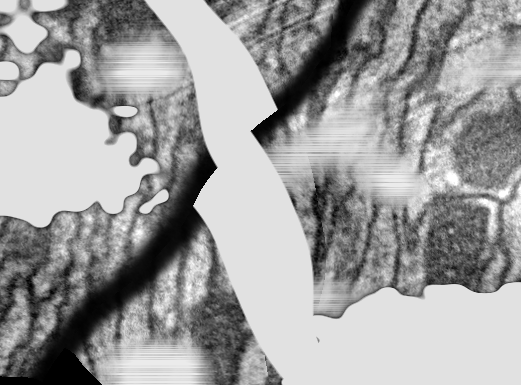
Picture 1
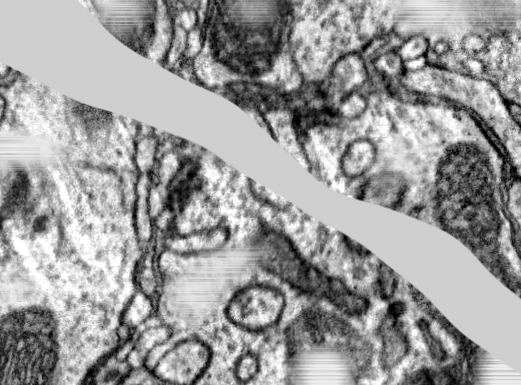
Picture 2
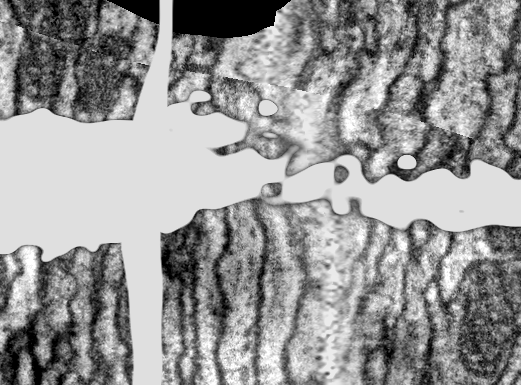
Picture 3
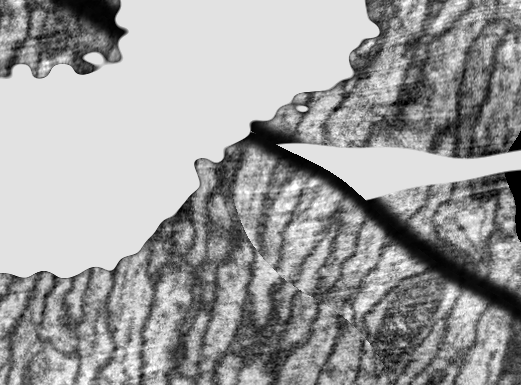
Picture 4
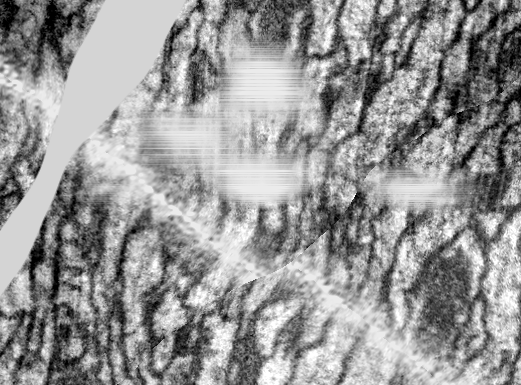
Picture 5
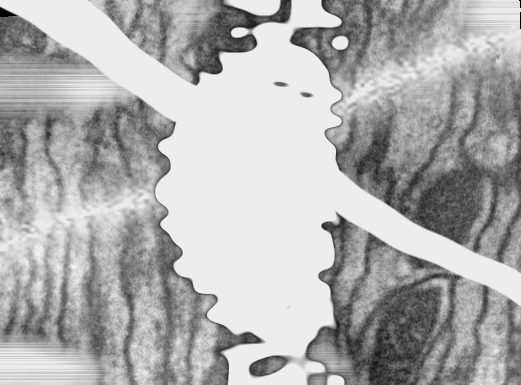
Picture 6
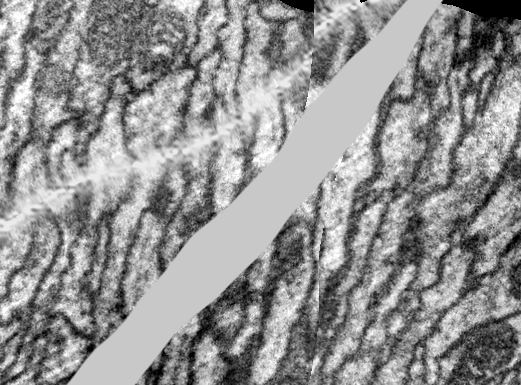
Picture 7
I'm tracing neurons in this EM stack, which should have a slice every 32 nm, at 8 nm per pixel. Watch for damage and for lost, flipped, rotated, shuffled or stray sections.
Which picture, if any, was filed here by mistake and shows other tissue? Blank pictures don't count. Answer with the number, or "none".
2

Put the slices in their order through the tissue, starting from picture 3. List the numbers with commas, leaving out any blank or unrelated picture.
3, 1, 6, 4, 7, 5

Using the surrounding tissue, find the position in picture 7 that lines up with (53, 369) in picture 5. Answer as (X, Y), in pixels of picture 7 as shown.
(42, 379)

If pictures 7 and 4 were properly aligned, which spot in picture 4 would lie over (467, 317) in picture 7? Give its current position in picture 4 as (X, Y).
(388, 278)

